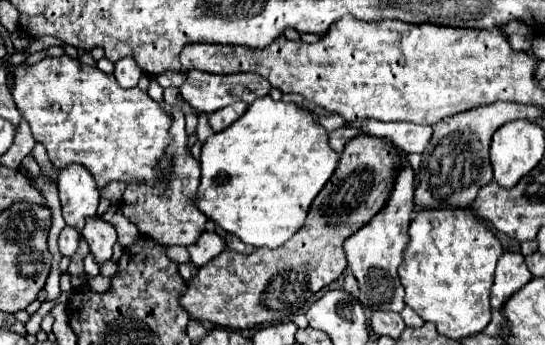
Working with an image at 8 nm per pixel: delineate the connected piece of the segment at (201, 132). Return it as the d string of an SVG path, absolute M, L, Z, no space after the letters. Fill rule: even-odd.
M200 115L198 119L200 119L200 121L198 121L196 137L198 137L198 141L200 141L200 143L204 143L204 141L206 141L206 139L208 139L208 137L210 137L210 135L214 133L214 131L210 129L210 125L208 125L208 119L206 119L206 115Z

